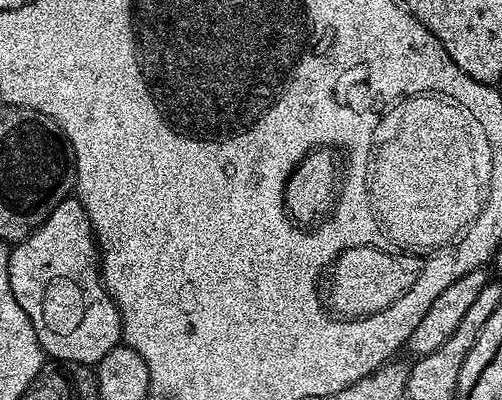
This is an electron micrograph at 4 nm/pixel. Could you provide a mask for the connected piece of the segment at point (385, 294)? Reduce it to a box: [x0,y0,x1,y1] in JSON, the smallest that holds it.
[329,244,419,318]

